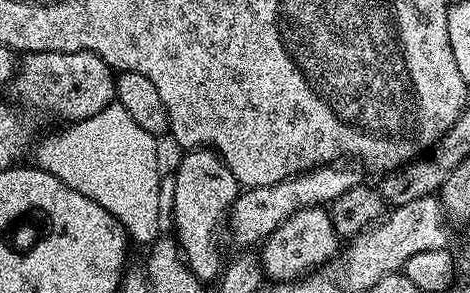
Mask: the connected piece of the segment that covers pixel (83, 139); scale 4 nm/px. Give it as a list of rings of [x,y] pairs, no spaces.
[[[113,101],[95,116],[71,123],[58,134],[44,137],[33,147],[33,165],[57,179],[81,195],[95,200],[105,211],[121,223],[123,230],[134,241],[144,245],[153,243],[161,233],[160,214],[162,212],[162,178],[160,176],[160,158],[158,156],[157,137],[145,132],[132,118],[124,106]]]

